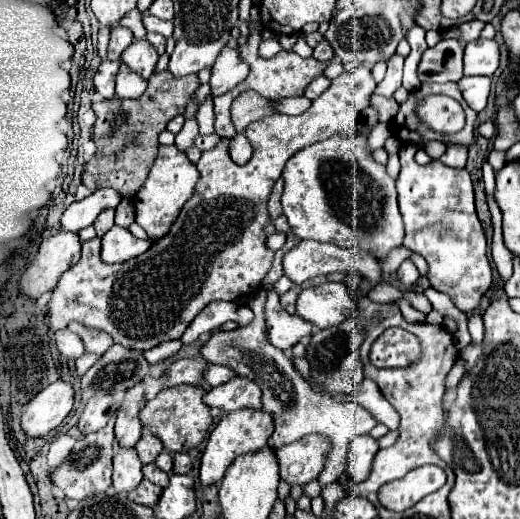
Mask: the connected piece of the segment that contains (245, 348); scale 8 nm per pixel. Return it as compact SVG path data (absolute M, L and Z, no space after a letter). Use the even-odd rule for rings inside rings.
M260 289L250 297L247 305L254 313L254 321L248 327L238 327L234 331L220 331L210 337L210 341L202 347L202 357L216 365L230 367L236 375L248 377L262 389L262 403L266 413L274 419L274 433L268 439L272 449L278 449L284 443L292 443L308 433L324 433L332 441L332 451L328 453L328 461L318 481L326 487L332 481L338 481L346 473L346 449L350 437L356 433L366 433L376 425L374 415L370 415L360 403L342 403L336 401L316 389L300 377L292 359L278 347L274 347L266 339L266 321L264 321L264 301L266 293Z

